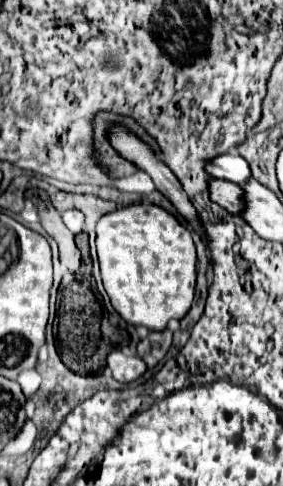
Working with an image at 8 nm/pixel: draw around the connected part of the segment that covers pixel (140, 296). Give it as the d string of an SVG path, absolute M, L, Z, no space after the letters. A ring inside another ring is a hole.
M139 203L103 215L97 223L97 255L111 305L129 325L163 331L171 319L183 319L189 313L197 279L195 243L165 209Z

